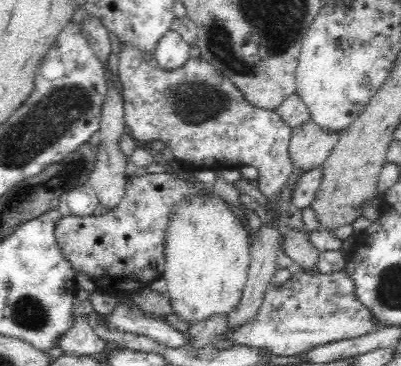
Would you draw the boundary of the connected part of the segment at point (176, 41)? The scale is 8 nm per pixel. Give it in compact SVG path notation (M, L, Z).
M172 28L156 43L153 56L161 69L175 71L189 59L189 48L177 29Z

